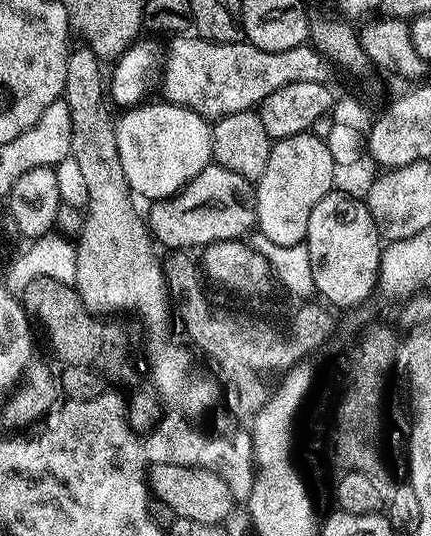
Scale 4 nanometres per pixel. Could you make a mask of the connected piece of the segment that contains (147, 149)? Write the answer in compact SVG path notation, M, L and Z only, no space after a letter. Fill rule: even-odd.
M161 101L150 107L141 105L137 108L127 110L121 120L116 124L116 140L118 141L118 157L122 161L122 173L128 182L129 192L141 195L147 201L159 201L170 199L177 193L183 191L192 179L202 173L212 157L212 129L209 120L191 111L186 105Z

